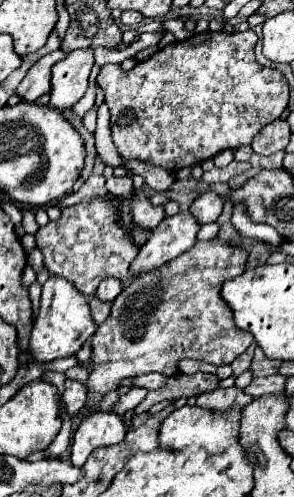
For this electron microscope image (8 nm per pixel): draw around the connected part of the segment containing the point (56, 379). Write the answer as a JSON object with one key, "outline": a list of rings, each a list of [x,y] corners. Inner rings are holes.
{"outline":[[[47,372],[45,375],[41,377],[42,380],[49,382],[53,385],[55,385],[59,391],[59,394],[62,396],[63,391],[65,389],[64,383],[66,380],[64,373],[59,372]]]}

